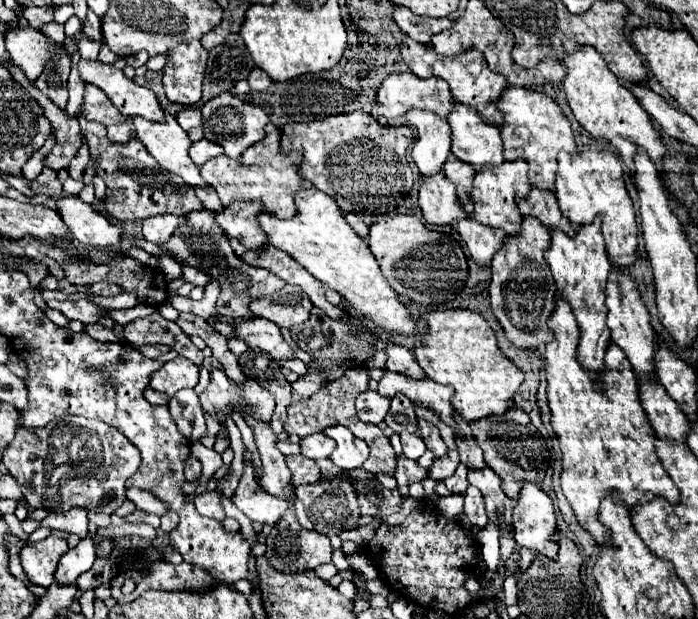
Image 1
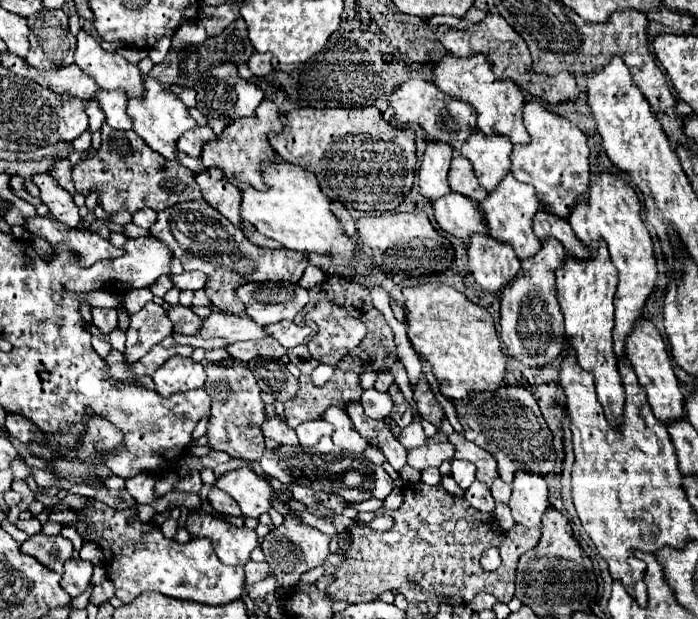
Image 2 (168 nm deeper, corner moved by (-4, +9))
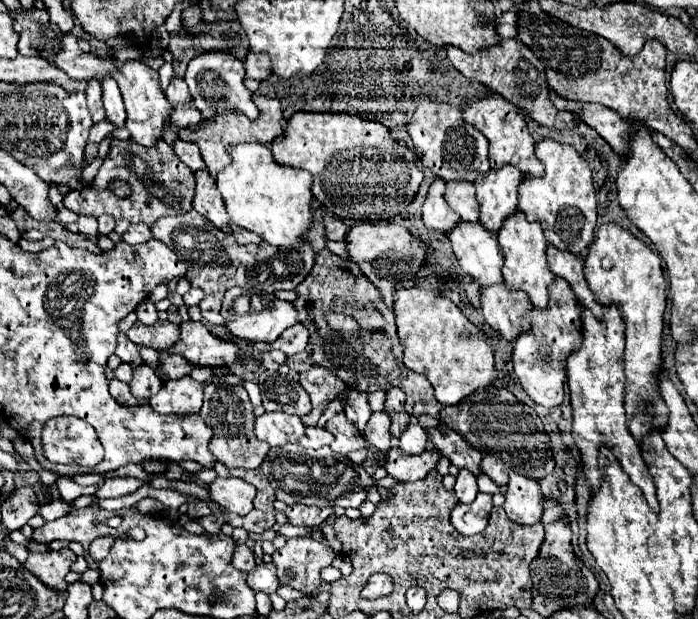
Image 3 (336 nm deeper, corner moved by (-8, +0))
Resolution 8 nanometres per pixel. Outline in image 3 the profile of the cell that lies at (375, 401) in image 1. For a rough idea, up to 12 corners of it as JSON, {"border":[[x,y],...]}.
{"border":[[372,413],[366,439],[380,451],[390,449],[390,415]]}

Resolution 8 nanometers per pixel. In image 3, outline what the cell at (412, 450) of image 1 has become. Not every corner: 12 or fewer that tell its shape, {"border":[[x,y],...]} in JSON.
{"border":[[418,423],[400,437],[400,449],[410,455],[424,453],[428,433]]}

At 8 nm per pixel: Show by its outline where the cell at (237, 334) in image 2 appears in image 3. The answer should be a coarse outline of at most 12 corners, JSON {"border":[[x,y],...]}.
{"border":[[180,323],[178,353],[194,365],[232,365],[240,345],[204,323]]}

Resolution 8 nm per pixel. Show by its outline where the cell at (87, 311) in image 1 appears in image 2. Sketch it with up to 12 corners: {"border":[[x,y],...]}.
{"border":[[94,308],[94,326],[102,334],[118,328],[118,312]]}

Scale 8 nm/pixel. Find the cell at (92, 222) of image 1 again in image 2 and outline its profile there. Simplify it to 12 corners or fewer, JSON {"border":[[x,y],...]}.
{"border":[[34,174],[40,200],[62,224],[76,228],[76,204],[50,174]]}

